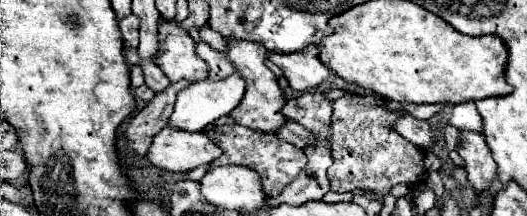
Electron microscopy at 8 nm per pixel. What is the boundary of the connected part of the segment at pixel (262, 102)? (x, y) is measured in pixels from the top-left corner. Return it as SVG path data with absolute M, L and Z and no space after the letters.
M224 38L226 40L226 50L224 56L234 64L236 72L244 78L246 82L246 92L242 102L230 112L230 116L246 128L258 130L258 132L276 132L286 118L282 116L282 104L286 104L286 98L282 96L282 90L278 86L276 76L268 70L266 66L266 48L262 44L246 42L246 40L234 40L234 38Z

